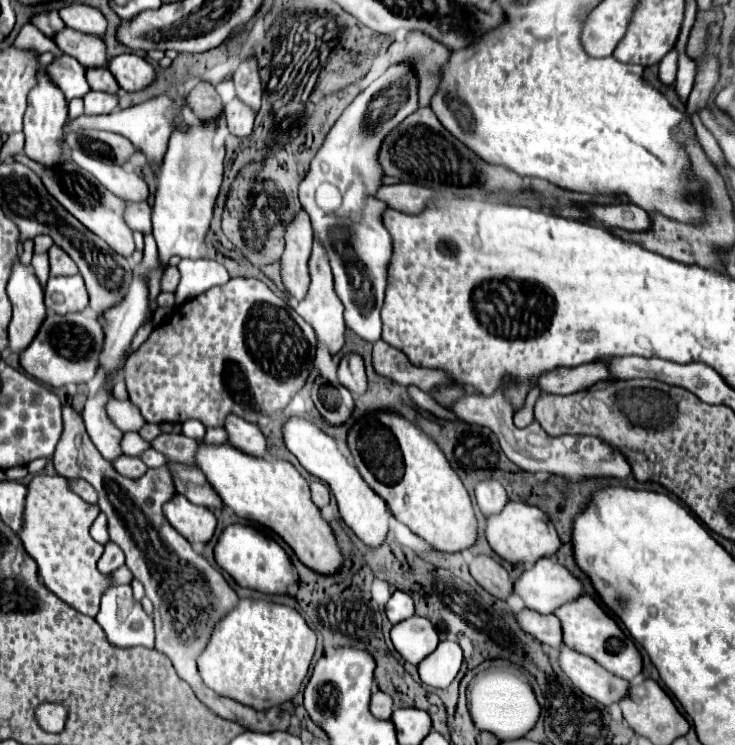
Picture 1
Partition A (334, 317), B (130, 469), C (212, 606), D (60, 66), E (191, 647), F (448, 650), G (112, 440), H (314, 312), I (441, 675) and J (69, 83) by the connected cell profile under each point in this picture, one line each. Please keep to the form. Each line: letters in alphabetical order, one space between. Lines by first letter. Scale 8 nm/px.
A H
B
C E
D J
F I
G

